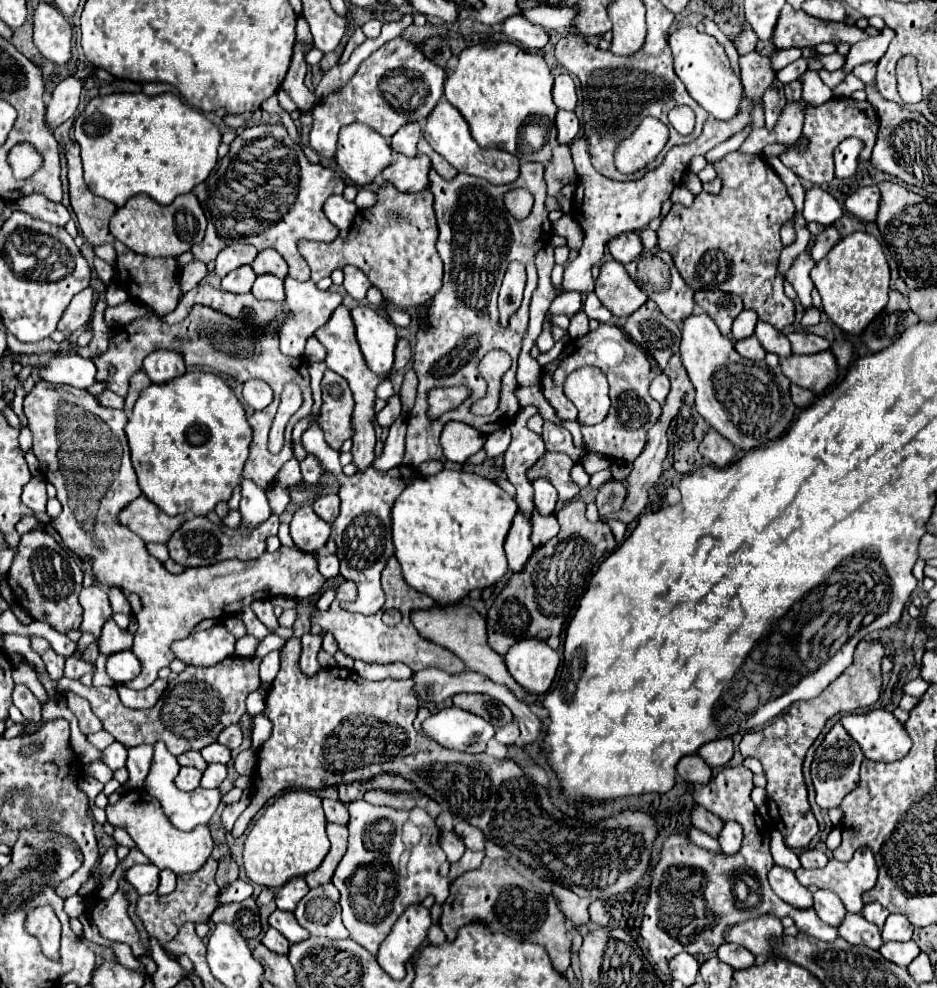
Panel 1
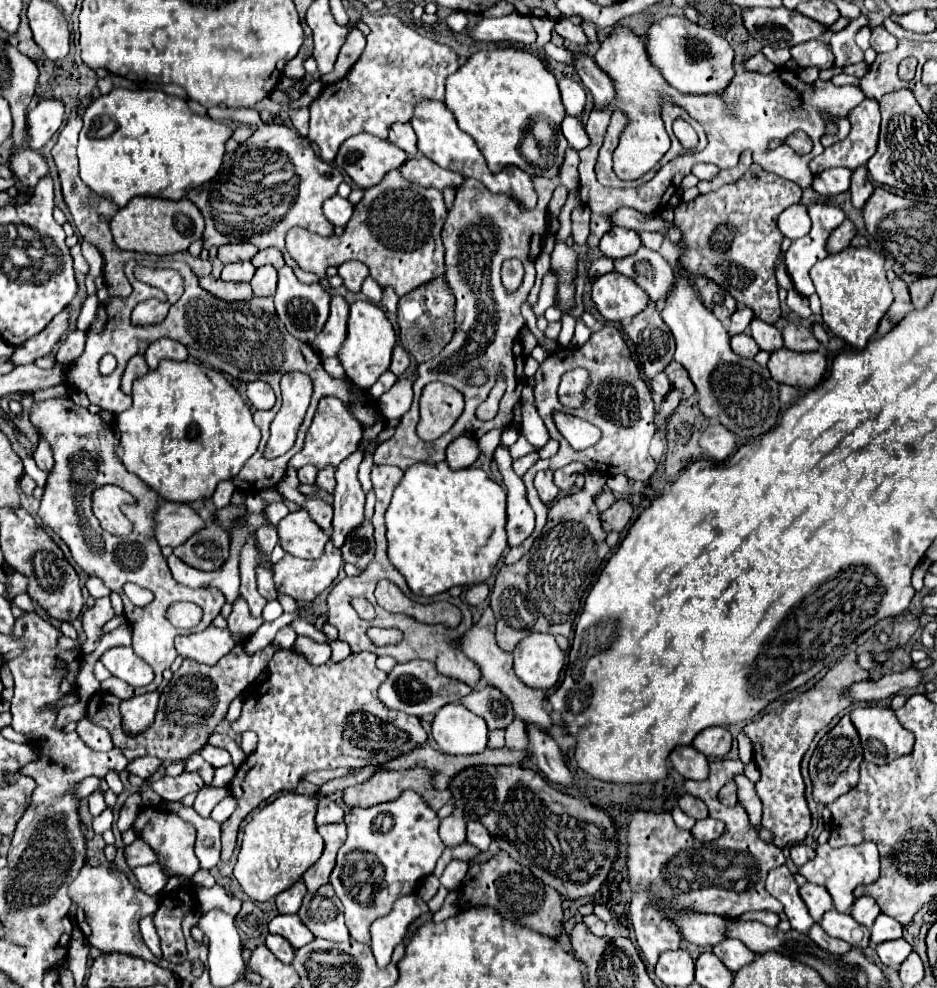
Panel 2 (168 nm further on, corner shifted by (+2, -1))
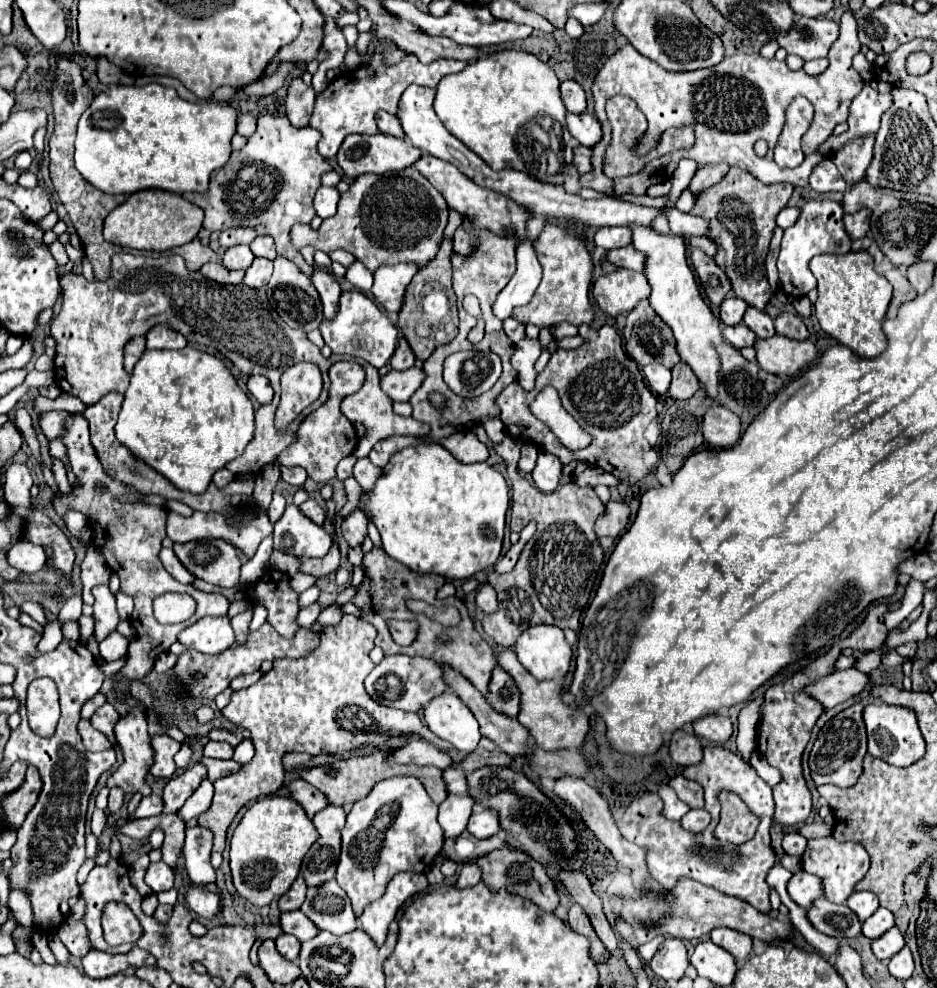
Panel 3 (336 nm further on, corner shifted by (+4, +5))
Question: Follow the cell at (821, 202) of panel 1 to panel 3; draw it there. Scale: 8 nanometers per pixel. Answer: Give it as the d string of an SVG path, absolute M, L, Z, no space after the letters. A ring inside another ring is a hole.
M808 200L800 208L800 216L798 216L796 224L784 230L782 248L780 248L780 256L778 256L778 274L780 274L780 288L788 298L806 296L812 288L816 288L816 278L808 268L808 264L814 256L850 252L852 240L846 234L842 216L844 216L844 210L838 202Z

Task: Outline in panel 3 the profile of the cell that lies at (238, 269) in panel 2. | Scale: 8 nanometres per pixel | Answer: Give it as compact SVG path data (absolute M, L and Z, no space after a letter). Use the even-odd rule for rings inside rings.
M230 246L224 252L224 266L228 266L228 270L246 270L254 260L254 254L250 250L250 246Z

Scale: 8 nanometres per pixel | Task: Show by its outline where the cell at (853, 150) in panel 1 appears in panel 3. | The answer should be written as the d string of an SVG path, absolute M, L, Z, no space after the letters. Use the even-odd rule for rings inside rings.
M826 158L824 162L820 162L812 174L810 174L810 186L816 192L844 192L846 190L846 182L842 180L838 168L834 166L834 162L830 158Z

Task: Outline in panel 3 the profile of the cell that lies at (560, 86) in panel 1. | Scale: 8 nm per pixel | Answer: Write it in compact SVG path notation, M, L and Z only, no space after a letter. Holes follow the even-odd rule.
M566 80L566 82L562 82L560 90L562 90L562 98L564 98L564 104L566 104L568 112L582 114L586 110L586 94L580 88L578 82Z

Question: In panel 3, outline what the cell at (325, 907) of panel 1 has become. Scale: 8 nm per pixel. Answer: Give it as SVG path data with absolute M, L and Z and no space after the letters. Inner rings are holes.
M330 880L316 888L308 888L308 896L300 910L320 930L328 930L336 936L358 928L358 918L352 912L350 898L336 880Z

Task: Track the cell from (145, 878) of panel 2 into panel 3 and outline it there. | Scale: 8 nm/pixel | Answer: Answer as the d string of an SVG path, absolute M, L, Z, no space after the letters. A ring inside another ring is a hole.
M156 862L150 864L146 870L146 884L154 890L154 892L166 892L174 886L174 872L168 864L164 862Z

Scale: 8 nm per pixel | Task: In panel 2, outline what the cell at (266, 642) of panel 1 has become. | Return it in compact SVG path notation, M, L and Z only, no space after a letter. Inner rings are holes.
M284 626L278 634L276 634L276 638L272 640L272 648L276 648L276 650L280 650L280 648L292 648L294 646L294 642L296 642L296 632L290 628L290 626Z

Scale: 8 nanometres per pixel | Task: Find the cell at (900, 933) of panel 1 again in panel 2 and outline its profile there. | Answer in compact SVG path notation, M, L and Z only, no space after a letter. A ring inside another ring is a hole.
M880 914L870 930L870 938L874 944L882 944L882 942L888 942L888 940L896 940L902 936L902 924L898 924L894 918L886 916L886 914Z

